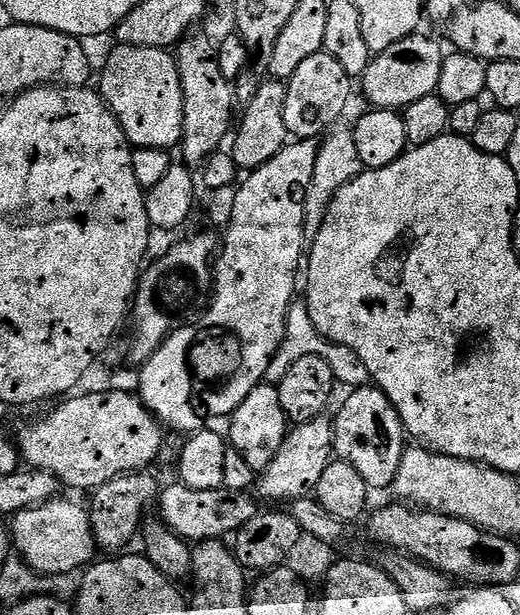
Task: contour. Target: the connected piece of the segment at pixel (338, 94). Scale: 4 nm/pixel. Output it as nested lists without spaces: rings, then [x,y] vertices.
[[[320,50],[312,57],[306,58],[300,69],[296,69],[296,73],[292,73],[286,83],[282,112],[287,136],[294,139],[318,139],[325,136],[337,124],[334,122],[341,117],[342,110],[350,99],[350,83],[352,76],[344,73],[336,57]]]

